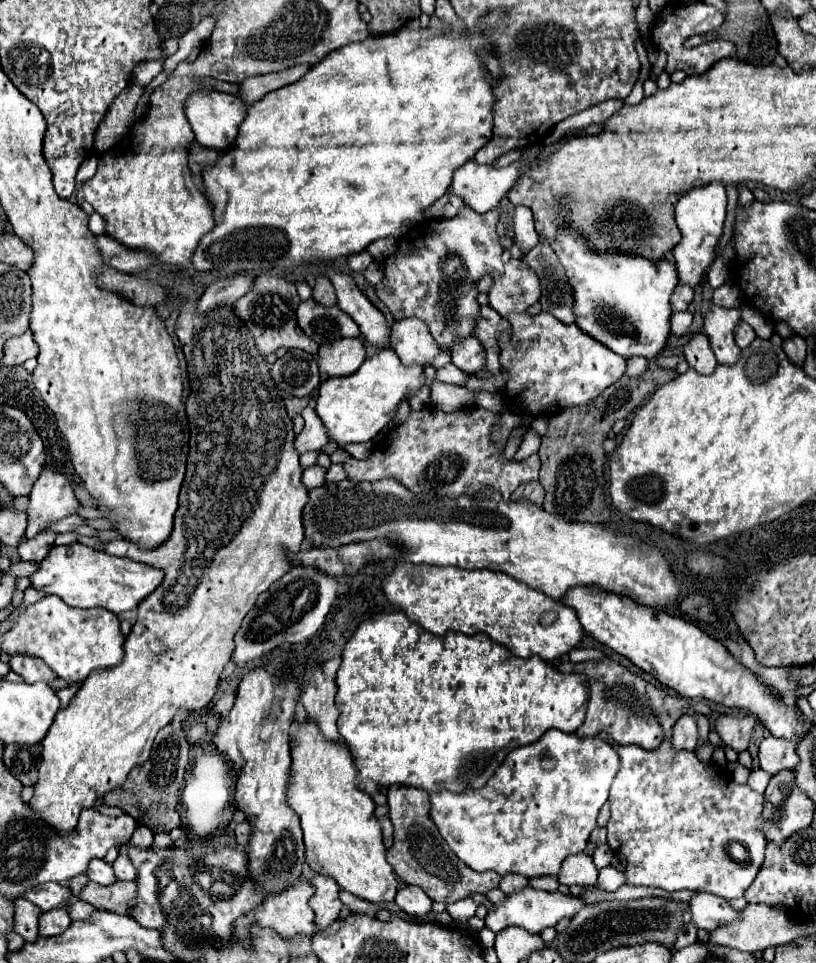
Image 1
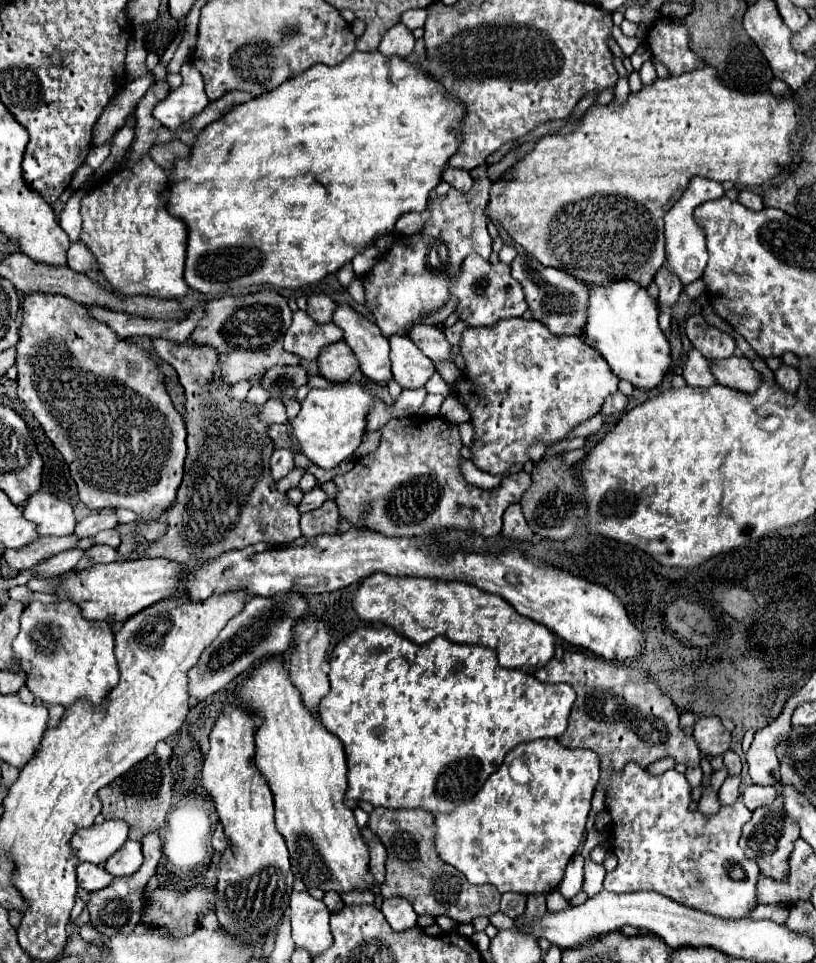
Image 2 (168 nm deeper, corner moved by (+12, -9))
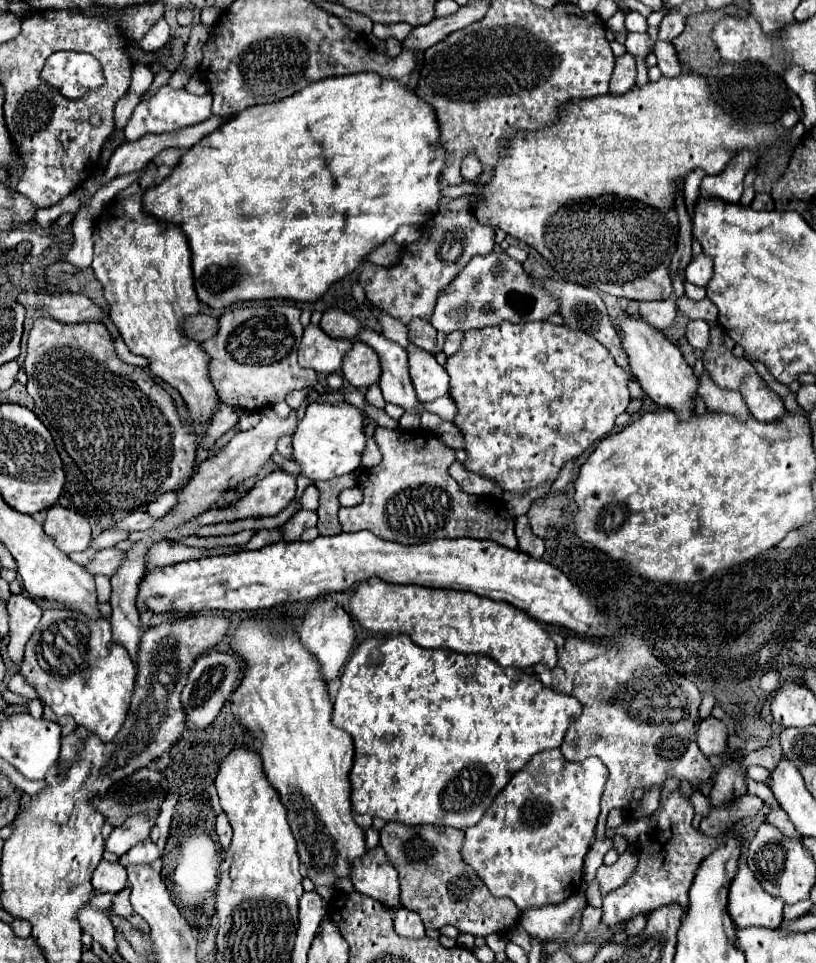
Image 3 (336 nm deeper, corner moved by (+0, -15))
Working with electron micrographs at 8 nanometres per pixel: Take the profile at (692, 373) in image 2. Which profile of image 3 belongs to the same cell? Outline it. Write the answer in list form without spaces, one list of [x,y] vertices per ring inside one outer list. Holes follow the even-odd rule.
[[[702,373],[700,379],[698,379],[698,395],[704,399],[704,403],[706,403],[706,407],[710,411],[734,413],[738,419],[746,419],[748,413],[750,413],[744,399],[742,399],[742,395],[738,391],[718,387],[708,377],[708,373]]]

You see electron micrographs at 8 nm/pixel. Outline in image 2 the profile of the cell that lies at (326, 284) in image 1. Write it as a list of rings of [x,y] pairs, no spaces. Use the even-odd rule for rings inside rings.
[[[318,293],[318,295],[308,297],[308,315],[320,325],[332,321],[334,309],[336,309],[336,303],[328,295]]]

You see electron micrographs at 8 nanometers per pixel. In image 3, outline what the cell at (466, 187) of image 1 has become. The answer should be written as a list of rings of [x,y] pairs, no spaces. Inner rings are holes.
[[[468,155],[468,157],[464,159],[464,163],[462,163],[462,177],[464,177],[464,181],[476,183],[478,177],[480,177],[480,173],[482,173],[480,161],[478,161],[474,155]]]

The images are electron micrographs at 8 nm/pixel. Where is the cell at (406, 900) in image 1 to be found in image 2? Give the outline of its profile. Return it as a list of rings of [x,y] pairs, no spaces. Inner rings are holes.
[[[392,897],[392,899],[384,899],[382,903],[382,913],[386,917],[386,921],[390,923],[390,927],[394,931],[406,931],[416,927],[416,919],[418,915],[414,913],[412,905],[402,899],[402,897]]]

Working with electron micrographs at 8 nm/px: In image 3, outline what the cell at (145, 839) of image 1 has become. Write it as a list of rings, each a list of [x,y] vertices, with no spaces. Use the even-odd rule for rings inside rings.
[[[144,839],[120,857],[120,865],[152,865],[156,859],[160,859],[158,847],[150,839]]]

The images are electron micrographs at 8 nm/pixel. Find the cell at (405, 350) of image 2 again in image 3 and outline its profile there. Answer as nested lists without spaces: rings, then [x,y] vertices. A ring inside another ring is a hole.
[[[410,343],[408,345],[408,365],[410,365],[410,377],[414,383],[414,391],[420,403],[434,401],[438,397],[448,395],[450,377],[446,369],[438,365],[432,353]]]

